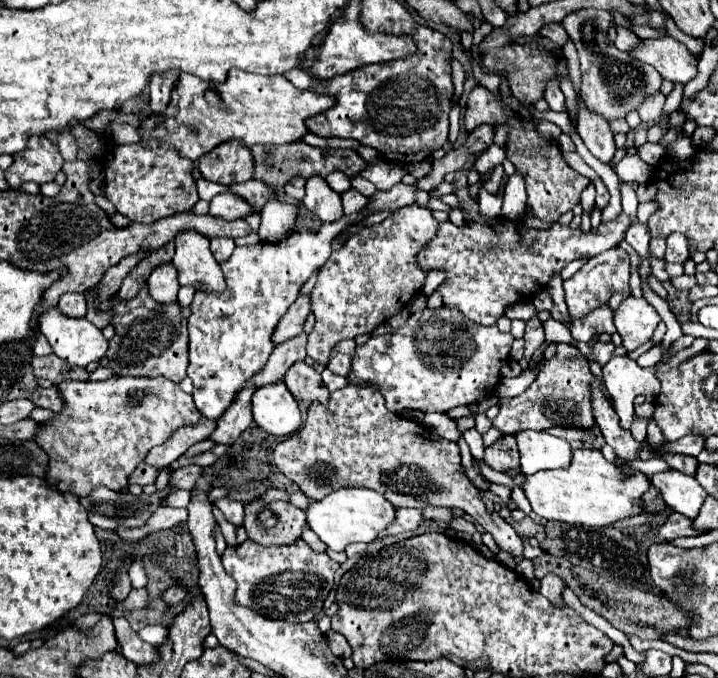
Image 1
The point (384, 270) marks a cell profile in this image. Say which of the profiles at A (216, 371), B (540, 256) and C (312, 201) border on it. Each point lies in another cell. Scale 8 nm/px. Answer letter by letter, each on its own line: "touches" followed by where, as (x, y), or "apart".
A: touches (326, 261)
B: touches (423, 248)
C: apart

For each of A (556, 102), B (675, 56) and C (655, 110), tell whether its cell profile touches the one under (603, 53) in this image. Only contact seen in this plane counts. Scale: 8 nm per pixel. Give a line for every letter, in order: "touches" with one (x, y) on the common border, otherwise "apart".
A: apart
B: touches (646, 63)
C: touches (645, 98)

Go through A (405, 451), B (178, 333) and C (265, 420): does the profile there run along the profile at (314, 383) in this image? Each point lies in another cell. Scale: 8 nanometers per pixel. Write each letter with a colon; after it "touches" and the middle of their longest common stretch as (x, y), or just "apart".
A: touches (321, 402)
B: apart
C: touches (289, 390)

